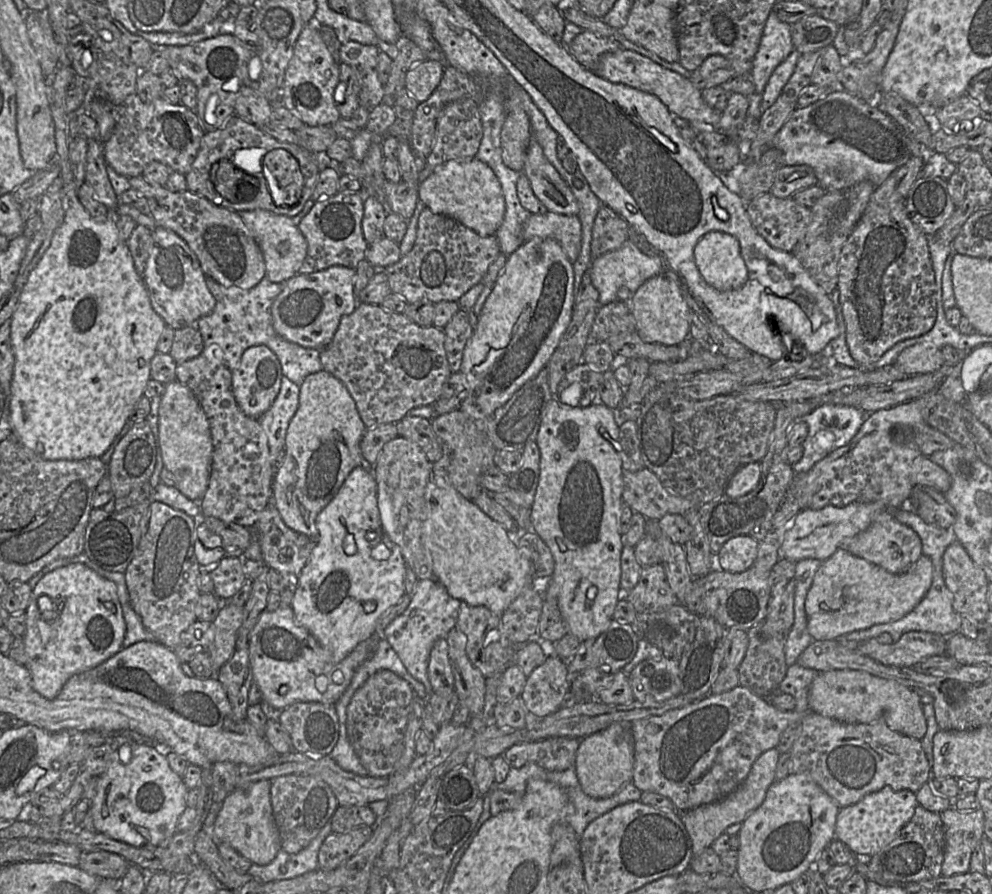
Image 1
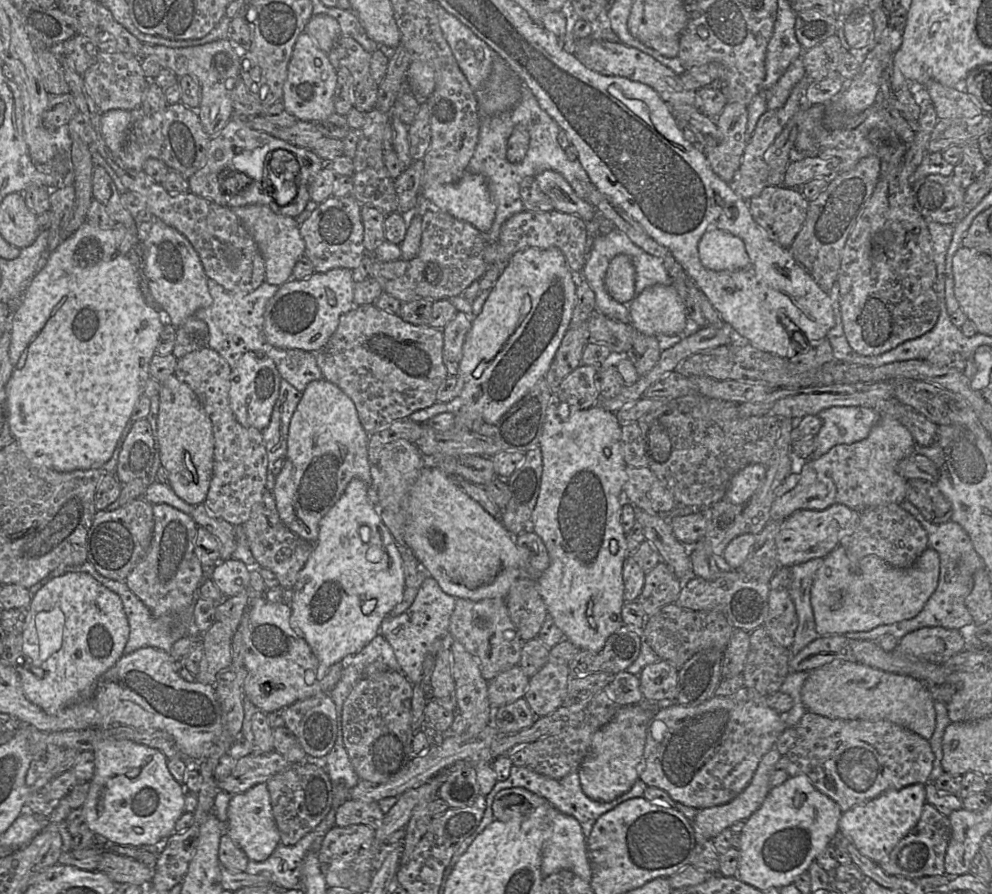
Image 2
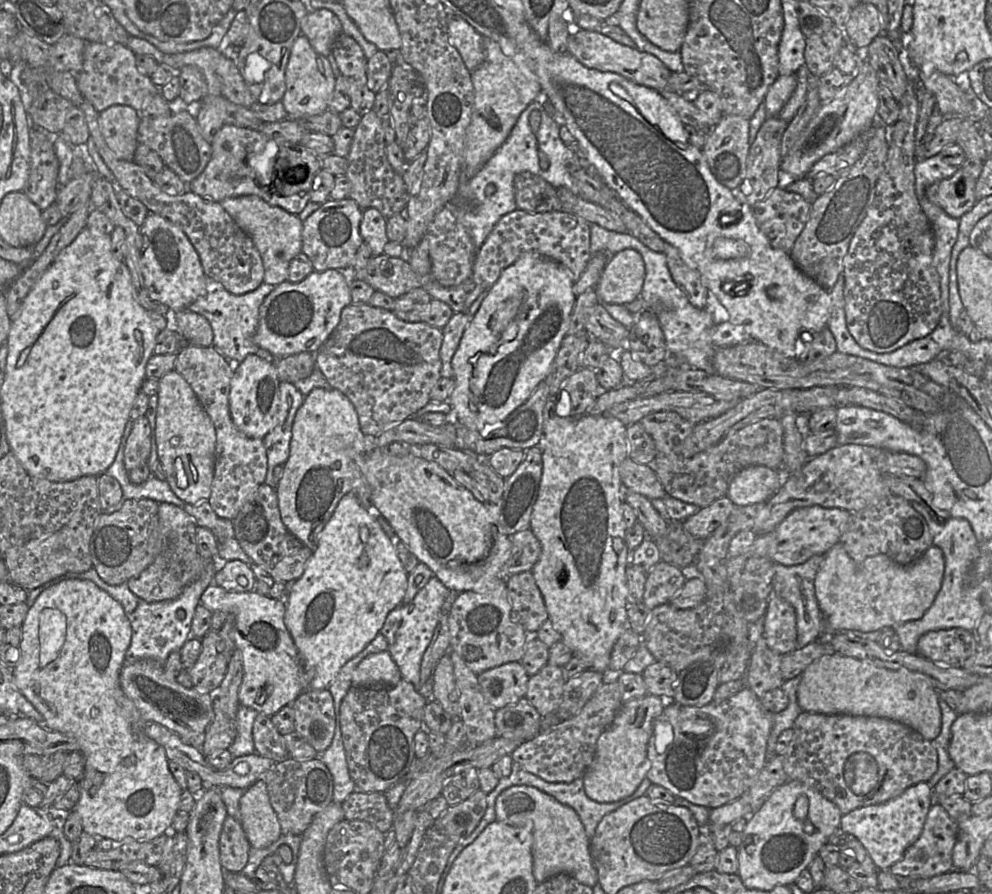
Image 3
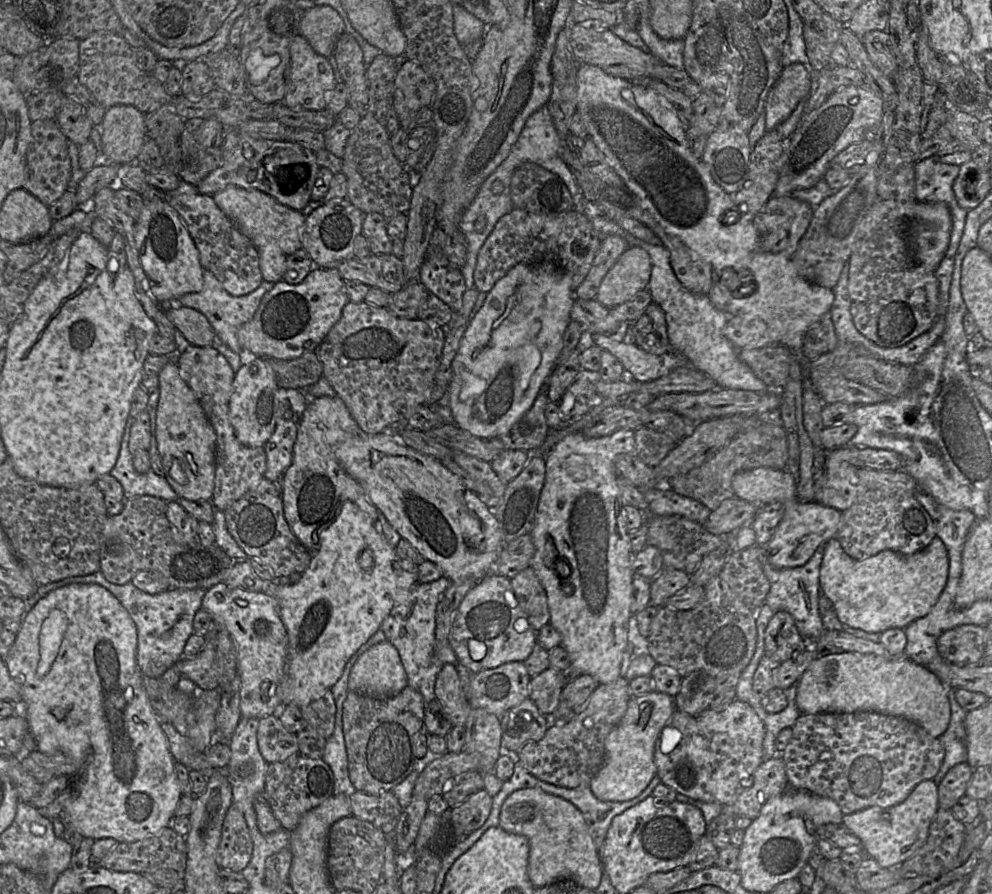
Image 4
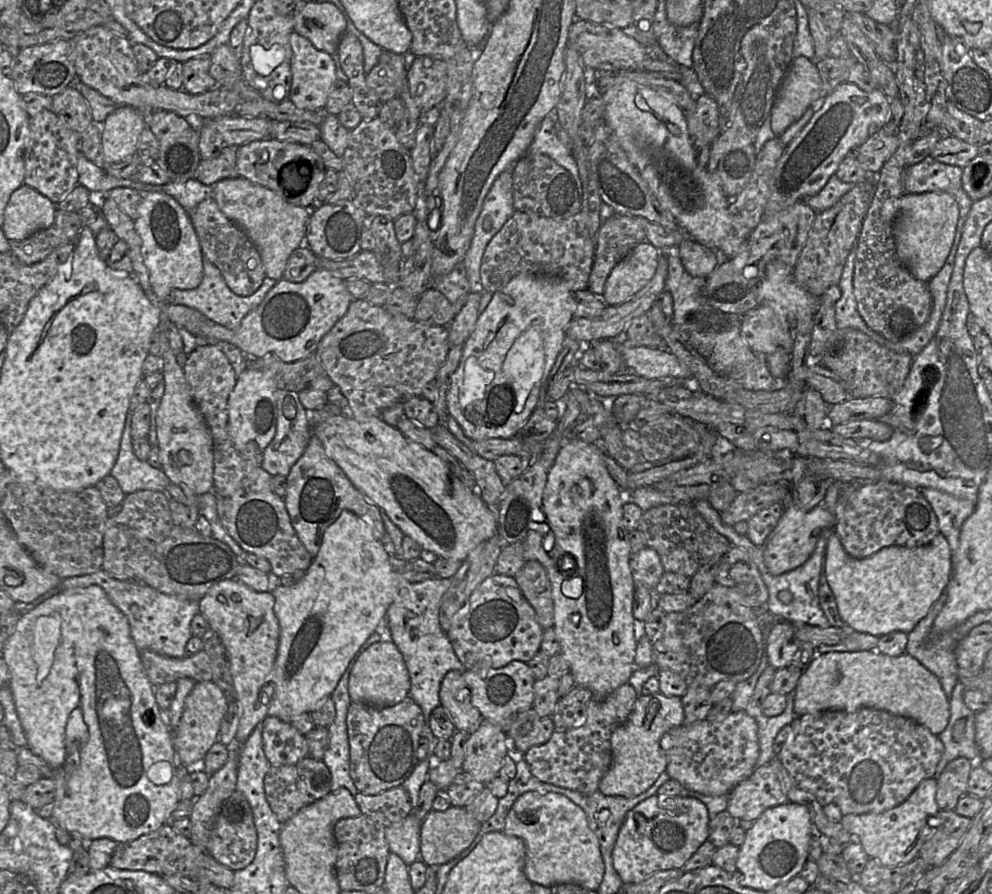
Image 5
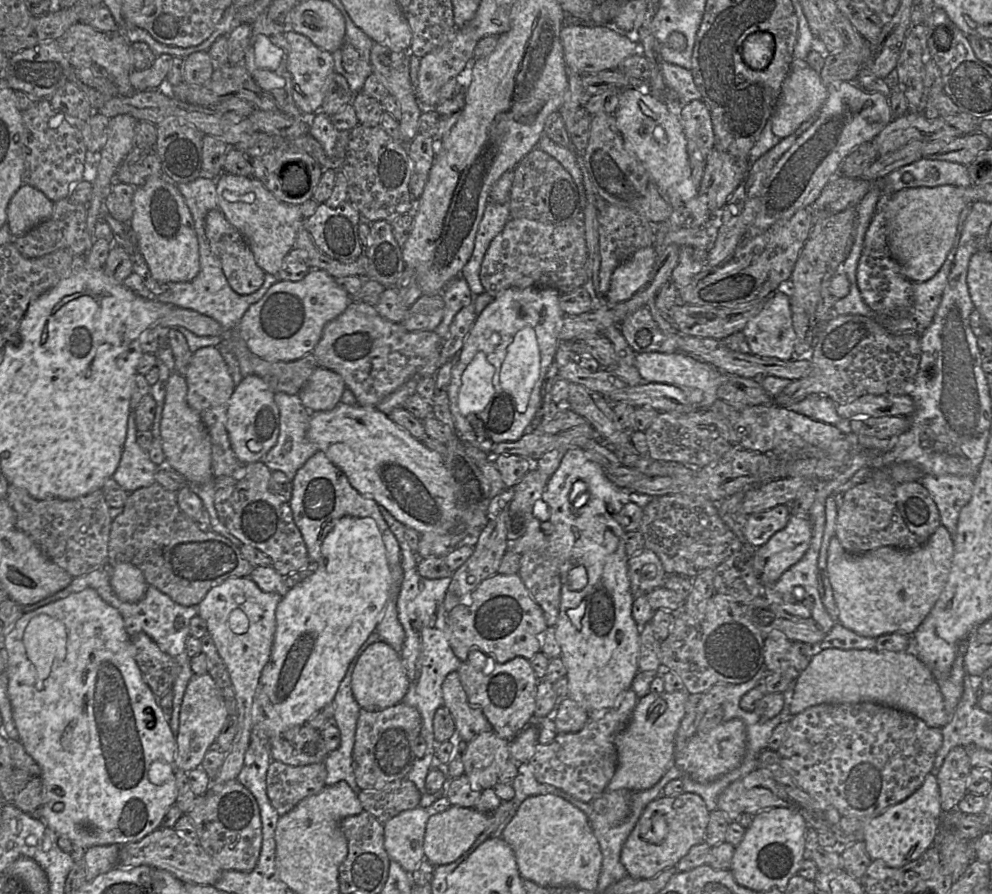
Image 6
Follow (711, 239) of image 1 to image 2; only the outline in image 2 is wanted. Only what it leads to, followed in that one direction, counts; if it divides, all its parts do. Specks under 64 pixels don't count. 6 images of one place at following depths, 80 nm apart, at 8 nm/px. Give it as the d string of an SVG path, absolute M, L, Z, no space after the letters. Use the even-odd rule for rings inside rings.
M711 229L702 235L698 253L702 265L713 271L733 271L749 264L743 241L720 229Z

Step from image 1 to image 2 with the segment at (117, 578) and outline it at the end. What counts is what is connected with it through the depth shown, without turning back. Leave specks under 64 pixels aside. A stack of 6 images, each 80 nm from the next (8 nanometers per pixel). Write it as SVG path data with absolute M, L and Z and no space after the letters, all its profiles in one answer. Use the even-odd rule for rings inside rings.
M86 561L78 566L64 566L65 573L84 572L90 574L103 586L116 593L121 601L129 623L129 637L124 648L124 655L130 654L140 648L152 647L170 653L173 644L193 630L193 607L176 617L155 617L136 595L129 590L125 581L115 581L100 575L94 566Z

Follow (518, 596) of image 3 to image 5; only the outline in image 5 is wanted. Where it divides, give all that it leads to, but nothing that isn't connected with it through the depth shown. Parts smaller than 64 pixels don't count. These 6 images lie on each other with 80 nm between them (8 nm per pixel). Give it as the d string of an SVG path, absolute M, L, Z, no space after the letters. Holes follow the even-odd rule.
M528 560L514 576L523 596L536 613L536 620L545 630L554 625L554 604L551 584L545 568L536 560Z

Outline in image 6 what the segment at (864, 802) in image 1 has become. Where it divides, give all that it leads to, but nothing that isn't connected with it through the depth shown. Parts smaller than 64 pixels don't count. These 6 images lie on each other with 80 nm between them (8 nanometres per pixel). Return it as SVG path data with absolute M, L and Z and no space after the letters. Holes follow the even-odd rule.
M930 773L912 795L890 806L880 815L865 822L856 817L842 816L839 826L846 833L862 829L869 857L872 860L881 860L891 868L900 868L919 858L934 844L942 814L937 776Z

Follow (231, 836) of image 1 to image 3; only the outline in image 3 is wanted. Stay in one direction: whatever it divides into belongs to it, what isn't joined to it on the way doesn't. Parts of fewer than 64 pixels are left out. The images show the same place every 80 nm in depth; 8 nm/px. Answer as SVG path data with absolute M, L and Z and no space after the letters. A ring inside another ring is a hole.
M263 780L256 781L245 790L239 809L240 823L251 847L266 848L279 839L281 826Z

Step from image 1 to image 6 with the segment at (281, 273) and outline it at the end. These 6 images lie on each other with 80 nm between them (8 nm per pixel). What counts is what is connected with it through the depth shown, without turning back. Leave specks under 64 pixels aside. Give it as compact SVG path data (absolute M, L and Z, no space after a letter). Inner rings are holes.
M223 172L216 179L218 209L227 221L244 237L257 265L265 272L277 276L284 257L294 248L297 233L305 220L300 205L278 200L254 177L236 176Z

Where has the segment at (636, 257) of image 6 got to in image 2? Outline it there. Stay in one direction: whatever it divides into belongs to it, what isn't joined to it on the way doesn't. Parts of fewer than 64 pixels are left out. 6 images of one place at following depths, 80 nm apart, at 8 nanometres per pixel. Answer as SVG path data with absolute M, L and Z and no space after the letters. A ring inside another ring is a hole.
M619 254L609 263L605 275L608 294L621 304L629 304L635 294L635 267L629 256Z

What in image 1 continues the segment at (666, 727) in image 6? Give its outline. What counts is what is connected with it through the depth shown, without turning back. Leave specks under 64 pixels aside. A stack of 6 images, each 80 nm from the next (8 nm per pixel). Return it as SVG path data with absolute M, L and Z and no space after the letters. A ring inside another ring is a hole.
M614 722L609 727L588 735L580 740L576 753L576 774L585 794L595 799L608 798L617 793L622 786L632 781L634 768L634 739L631 722Z

